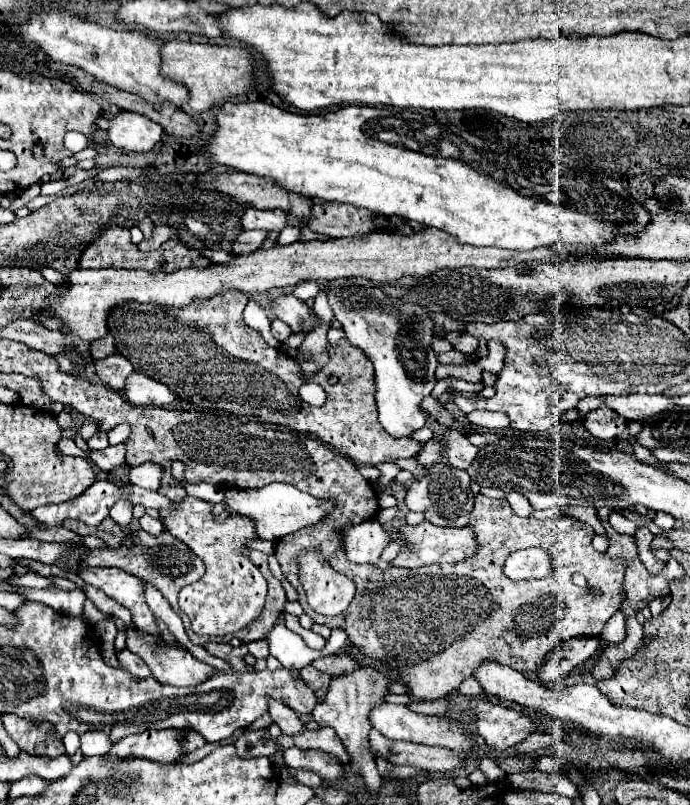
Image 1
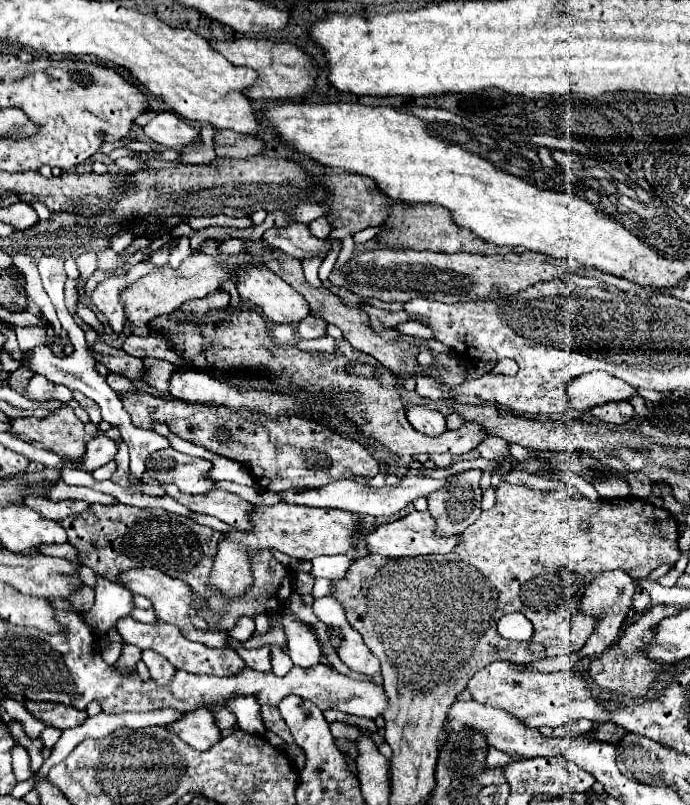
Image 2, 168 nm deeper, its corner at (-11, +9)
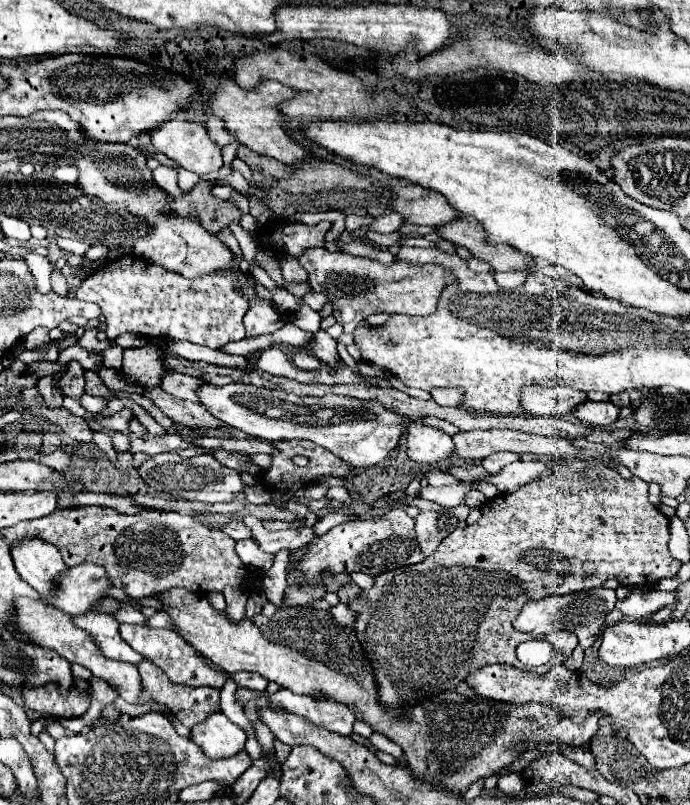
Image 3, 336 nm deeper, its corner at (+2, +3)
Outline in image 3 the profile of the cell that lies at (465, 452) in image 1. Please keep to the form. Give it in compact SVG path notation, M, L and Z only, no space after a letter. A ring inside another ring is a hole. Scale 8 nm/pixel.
M499 451L499 453L491 453L489 457L485 457L485 459L481 461L481 465L485 467L485 471L495 473L495 471L499 471L501 467L505 467L505 465L509 465L509 463L513 463L513 461L517 461L517 459L519 459L519 457L517 457L515 453Z

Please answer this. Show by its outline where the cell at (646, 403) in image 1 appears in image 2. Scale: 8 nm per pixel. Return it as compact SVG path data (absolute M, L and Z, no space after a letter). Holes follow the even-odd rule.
M604 371L580 375L568 383L568 405L576 411L590 411L608 401L626 401L632 395L634 389L630 385Z

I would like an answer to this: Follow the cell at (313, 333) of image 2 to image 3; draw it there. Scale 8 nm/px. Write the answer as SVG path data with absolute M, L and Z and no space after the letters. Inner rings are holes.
M317 331L315 337L309 341L307 347L311 349L311 353L313 353L319 361L323 361L325 365L329 365L331 369L337 369L337 365L335 365L337 357L339 357L339 355L337 355L337 347L335 347L333 337L331 337L327 331Z

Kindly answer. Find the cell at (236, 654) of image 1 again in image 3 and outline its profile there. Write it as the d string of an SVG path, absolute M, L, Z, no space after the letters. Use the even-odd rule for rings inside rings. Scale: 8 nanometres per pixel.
M235 673L233 681L237 683L237 687L253 689L253 691L263 691L267 687L267 683L269 683L261 675L255 675L255 673Z

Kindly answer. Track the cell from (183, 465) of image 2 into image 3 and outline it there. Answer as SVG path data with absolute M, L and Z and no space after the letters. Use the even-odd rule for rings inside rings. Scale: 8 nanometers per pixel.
M161 453L143 461L137 467L137 473L155 491L167 493L175 499L189 499L189 501L201 501L201 503L225 503L225 501L231 501L235 493L245 489L245 485L239 479L239 473L221 465L211 455L197 455L191 459L183 459L173 453Z

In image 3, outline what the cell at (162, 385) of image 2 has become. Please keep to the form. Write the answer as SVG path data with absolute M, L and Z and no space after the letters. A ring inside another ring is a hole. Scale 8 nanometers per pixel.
M167 371L161 377L161 389L173 397L179 399L189 399L189 401L197 401L195 389L201 387L203 381L199 381L197 377L189 377L189 375L181 375L175 371Z

